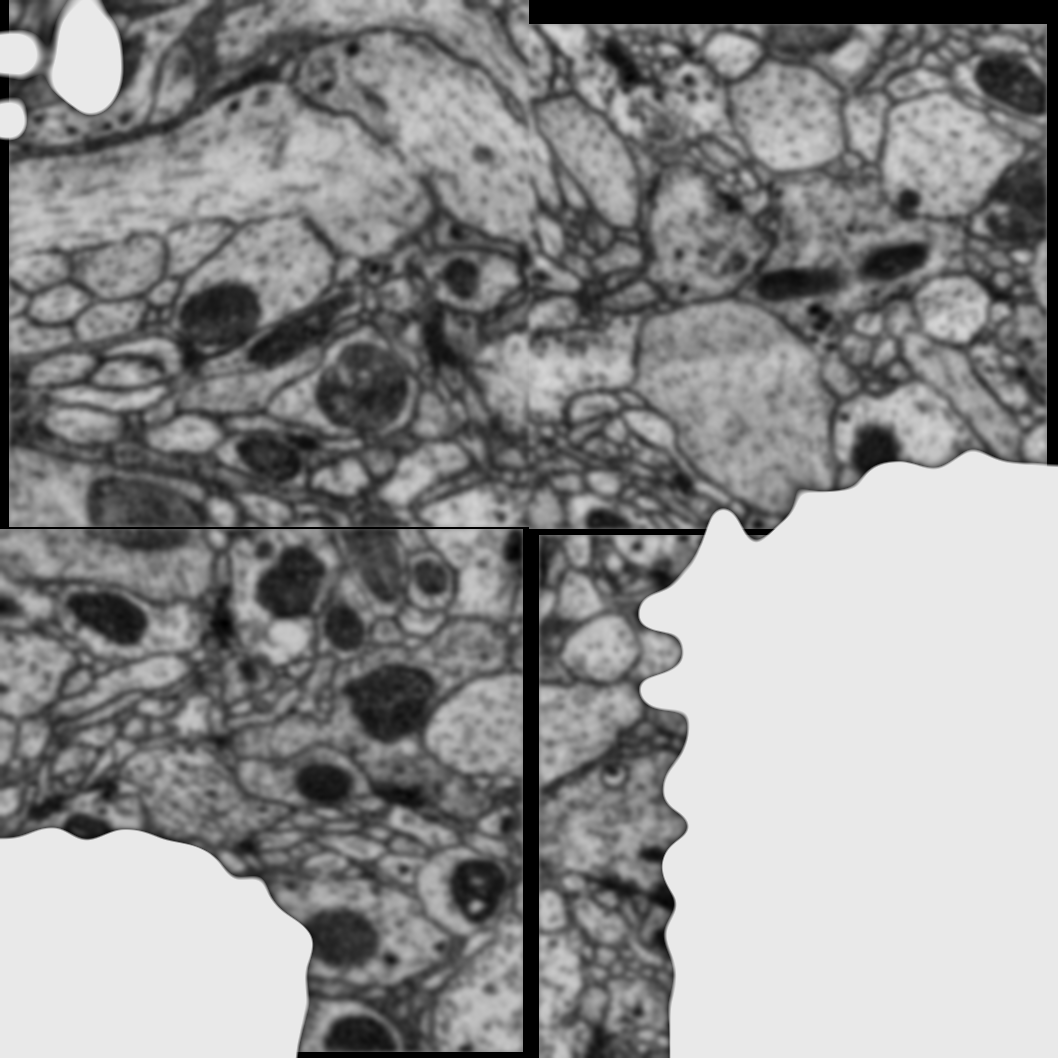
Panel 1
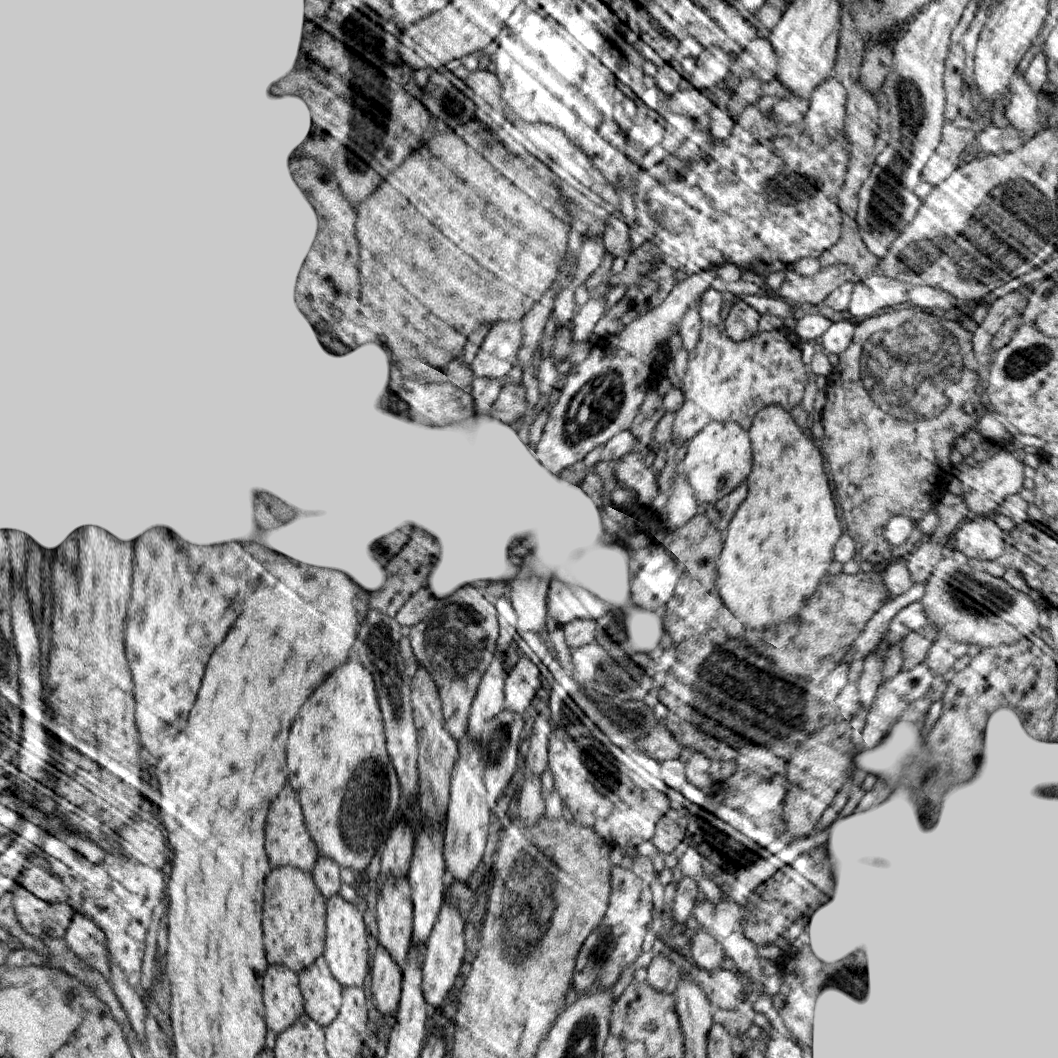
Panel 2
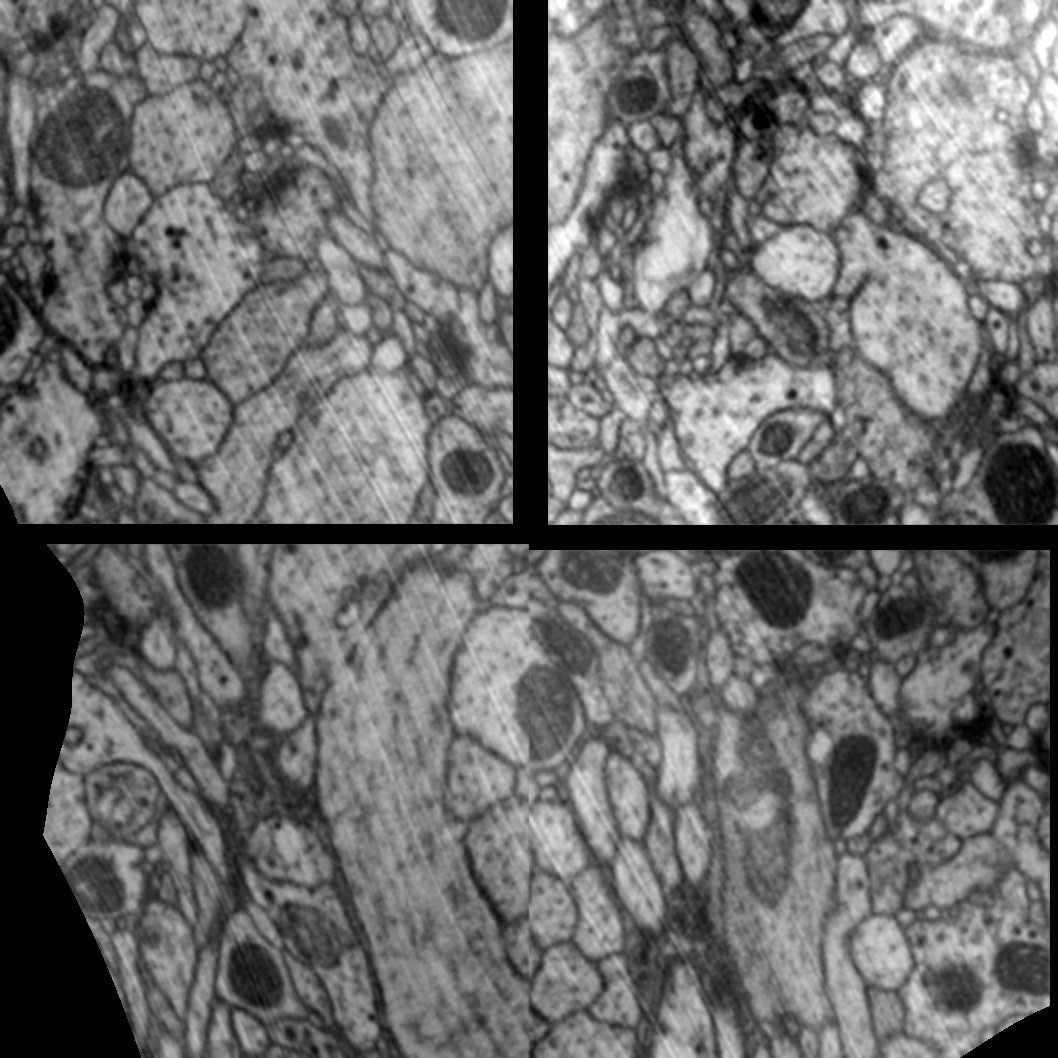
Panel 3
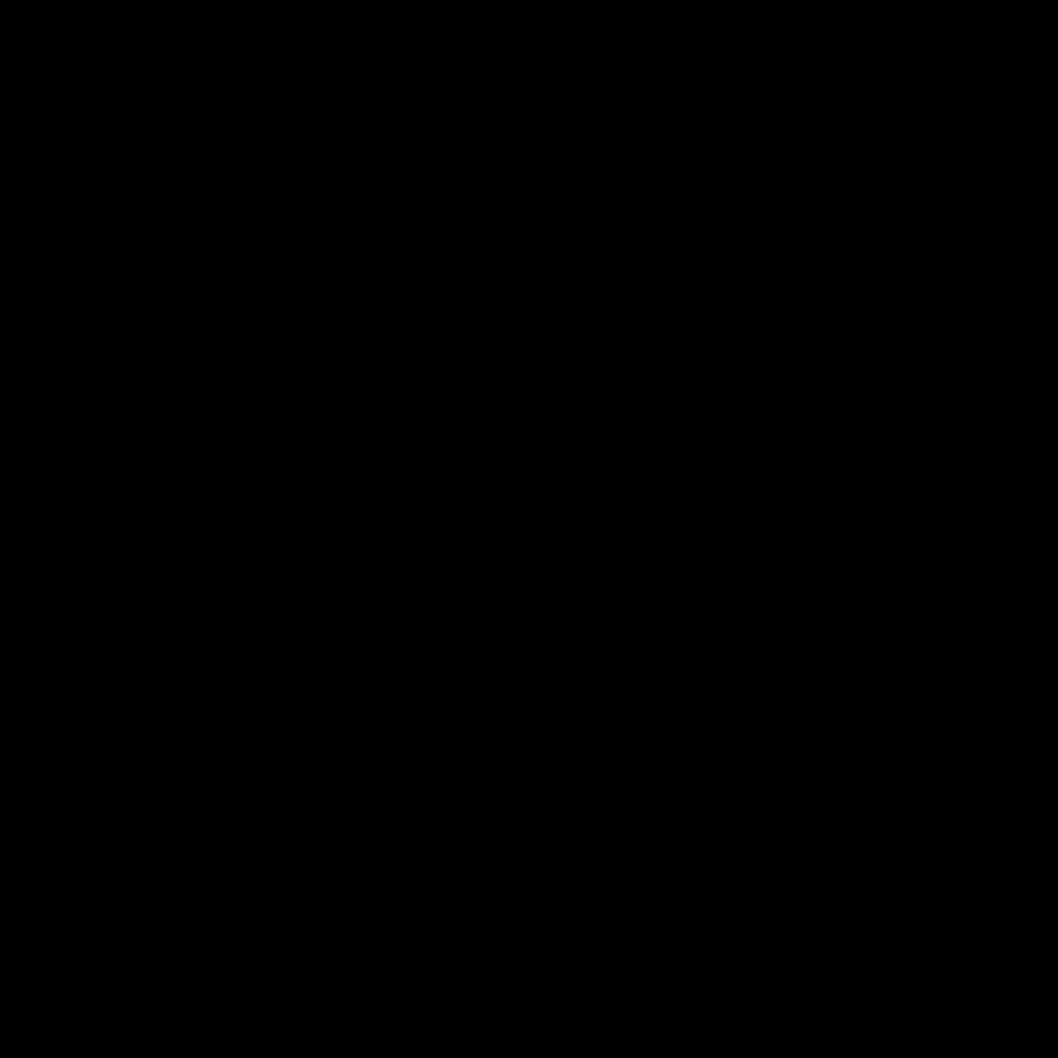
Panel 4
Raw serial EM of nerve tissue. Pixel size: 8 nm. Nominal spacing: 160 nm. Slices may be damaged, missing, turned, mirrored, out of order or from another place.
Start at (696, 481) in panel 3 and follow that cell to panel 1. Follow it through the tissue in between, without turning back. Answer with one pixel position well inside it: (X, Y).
(416, 471)

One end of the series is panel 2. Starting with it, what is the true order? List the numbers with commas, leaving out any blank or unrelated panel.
2, 1, 3

